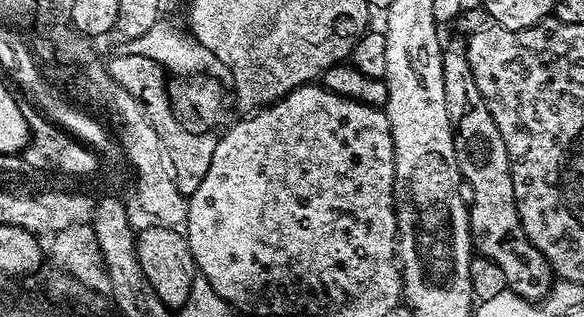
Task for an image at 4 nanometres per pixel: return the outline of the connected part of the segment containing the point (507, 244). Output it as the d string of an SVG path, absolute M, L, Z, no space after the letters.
M462 37L457 38L451 43L447 42L442 48L444 101L448 105L448 117L454 134L456 161L462 174L463 184L469 191L470 246L481 258L500 265L507 288L514 291L519 299L542 301L550 294L550 289L556 282L556 276L550 263L544 257L544 253L540 253L540 249L536 249L536 245L532 245L532 241L528 241L528 237L524 233L514 200L512 173L508 161L508 145L504 145L504 137L500 137L500 129L496 129L496 121L492 121L492 113L480 93L480 88L476 86L476 77L472 77L472 65L468 61L468 53L466 52L467 40Z

